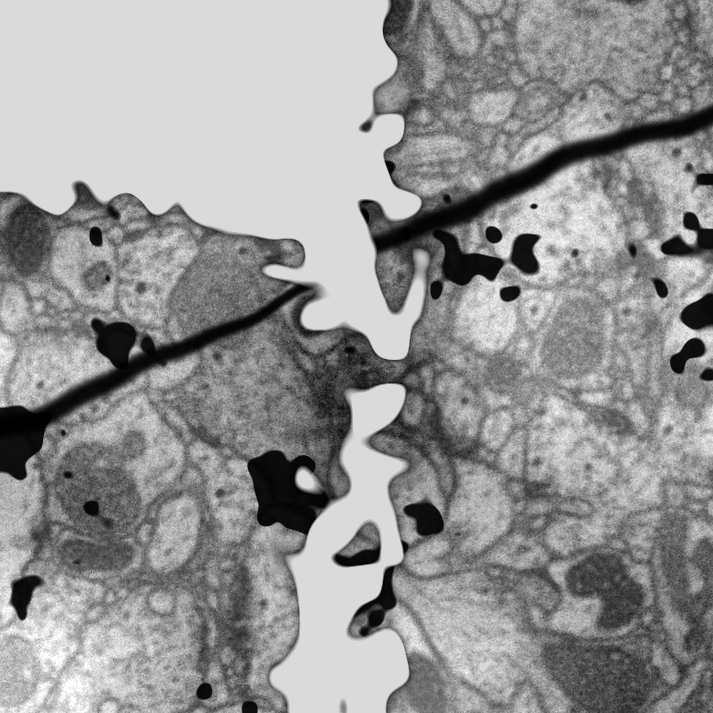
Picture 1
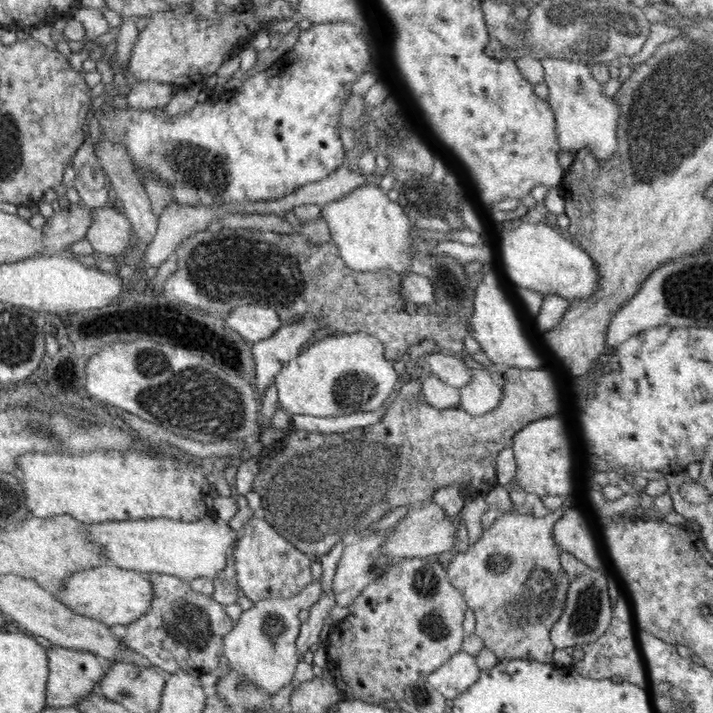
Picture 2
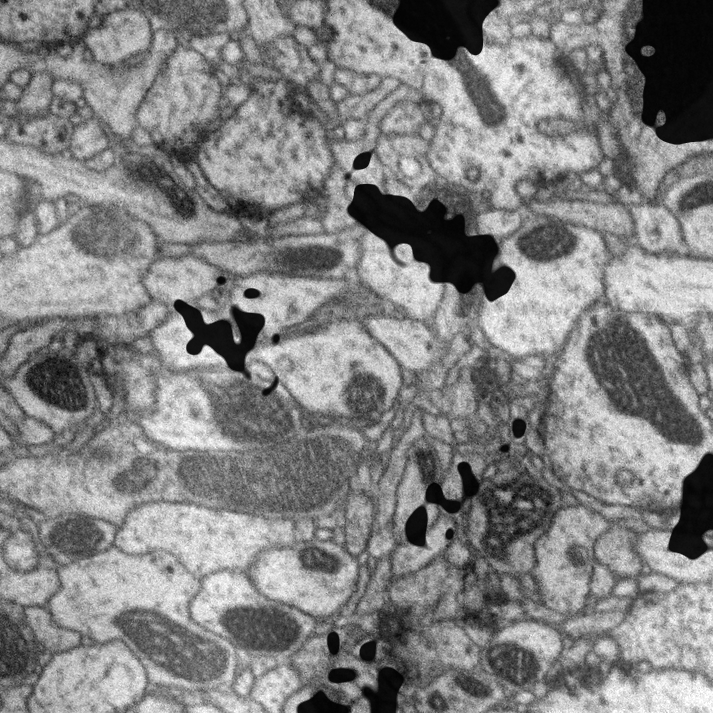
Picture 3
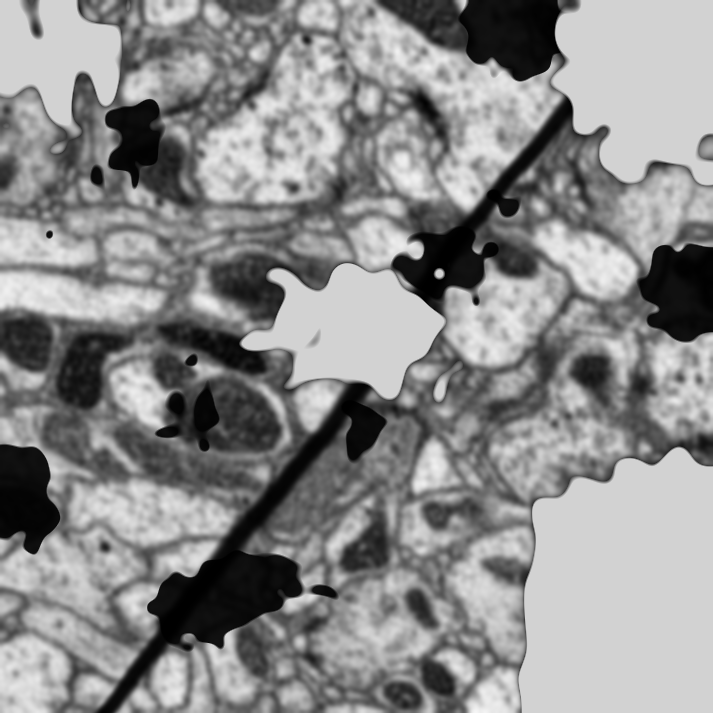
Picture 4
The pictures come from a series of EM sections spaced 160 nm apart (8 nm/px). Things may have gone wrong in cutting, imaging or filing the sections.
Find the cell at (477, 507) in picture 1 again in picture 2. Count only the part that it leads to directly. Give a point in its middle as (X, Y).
(534, 255)

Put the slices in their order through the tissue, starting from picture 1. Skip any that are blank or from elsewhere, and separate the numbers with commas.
1, 2, 4, 3

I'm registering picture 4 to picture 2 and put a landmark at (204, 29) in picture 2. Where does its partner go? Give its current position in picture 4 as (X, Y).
(191, 44)

